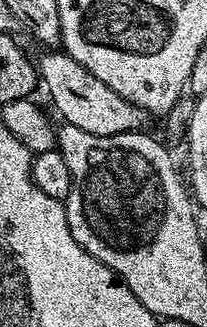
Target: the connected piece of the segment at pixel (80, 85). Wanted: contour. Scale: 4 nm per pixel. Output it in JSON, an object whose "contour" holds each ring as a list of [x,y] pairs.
{"contour":[[[46,52],[41,59],[37,59],[39,79],[46,86],[46,94],[50,97],[52,105],[58,109],[58,114],[62,117],[61,121],[67,126],[75,126],[76,128],[84,128],[84,132],[92,132],[92,136],[116,136],[117,134],[133,134],[141,131],[142,126],[148,121],[146,111],[141,110],[136,104],[132,104],[128,100],[124,100],[124,96],[116,96],[116,92],[112,92],[112,88],[108,88],[108,84],[104,84],[104,80],[96,80],[96,76],[92,76],[92,72],[88,72],[88,68],[84,68],[76,60],[72,60],[72,56],[65,52]]]}

